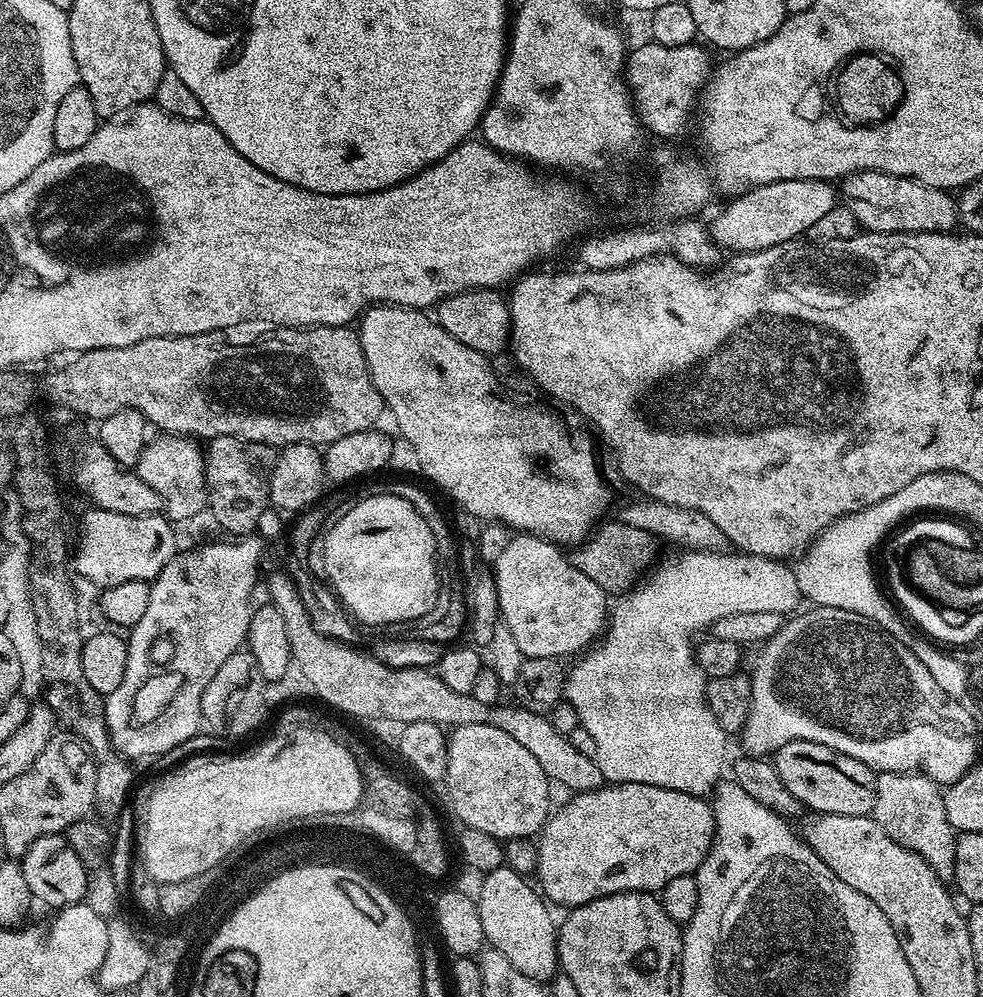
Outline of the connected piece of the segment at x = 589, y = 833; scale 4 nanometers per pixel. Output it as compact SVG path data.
M608 782L598 790L573 794L565 804L559 805L549 815L548 821L544 823L544 827L538 836L534 876L535 879L540 879L540 884L538 883L539 891L553 905L555 905L554 903L561 904L564 910L577 908L586 902L597 900L603 896L609 896L615 892L647 892L649 894L656 894L659 893L661 888L666 886L666 882L670 882L670 878L693 875L697 866L703 862L706 854L711 850L712 840L715 837L716 827L714 826L712 805L705 797L695 796L694 794L682 794L678 790L670 790L662 786L654 786L653 784L613 784Z

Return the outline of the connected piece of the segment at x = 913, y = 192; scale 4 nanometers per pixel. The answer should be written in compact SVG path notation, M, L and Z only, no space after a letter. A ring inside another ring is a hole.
M854 172L839 181L838 196L843 207L858 218L861 229L870 232L952 232L958 224L958 204L953 193L926 186L911 176L895 176L885 172Z

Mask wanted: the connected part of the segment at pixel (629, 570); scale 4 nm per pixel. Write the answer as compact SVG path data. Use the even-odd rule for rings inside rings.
M606 520L598 524L591 535L571 551L570 559L576 569L582 571L586 578L593 579L608 595L620 596L641 577L642 568L646 565L649 567L655 561L656 545L657 539L646 530L617 520Z

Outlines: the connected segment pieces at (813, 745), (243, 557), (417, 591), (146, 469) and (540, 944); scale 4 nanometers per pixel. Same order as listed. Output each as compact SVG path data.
M799 740L779 748L774 754L774 763L786 790L790 790L805 809L813 808L813 813L822 816L867 816L871 813L876 797L877 773L866 766L866 762L838 754L838 750L830 750L830 746L818 742Z
M256 532L249 536L243 536L239 540L225 540L226 542L210 542L196 548L177 551L174 558L170 560L151 581L151 592L149 605L142 614L140 622L129 631L127 637L127 664L124 678L118 688L113 693L103 697L104 702L104 725L108 731L108 743L117 755L128 760L134 758L148 758L150 756L160 756L180 744L188 741L198 730L201 731L203 720L201 718L201 700L206 686L209 685L211 678L218 672L218 667L222 666L230 654L239 651L247 641L250 618L254 611L252 596L260 572L262 554L265 541Z
M391 494L368 496L357 499L323 533L324 565L326 580L335 593L339 603L348 608L364 624L401 624L407 625L422 618L430 606L434 606L440 589L438 579L438 557L436 539L422 514L414 510L406 498Z
M160 434L157 440L149 439L141 450L140 459L134 465L134 471L142 482L162 498L163 515L169 521L192 520L200 511L208 508L208 487L204 477L205 449L200 448L191 436Z
M507 866L483 873L481 880L484 881L480 884L480 893L475 893L474 899L478 906L478 918L482 918L485 941L494 950L498 950L498 954L504 955L520 973L526 974L526 978L551 981L558 972L558 924L555 919L552 921L548 913L549 905L545 897L533 885L532 889L521 873Z

